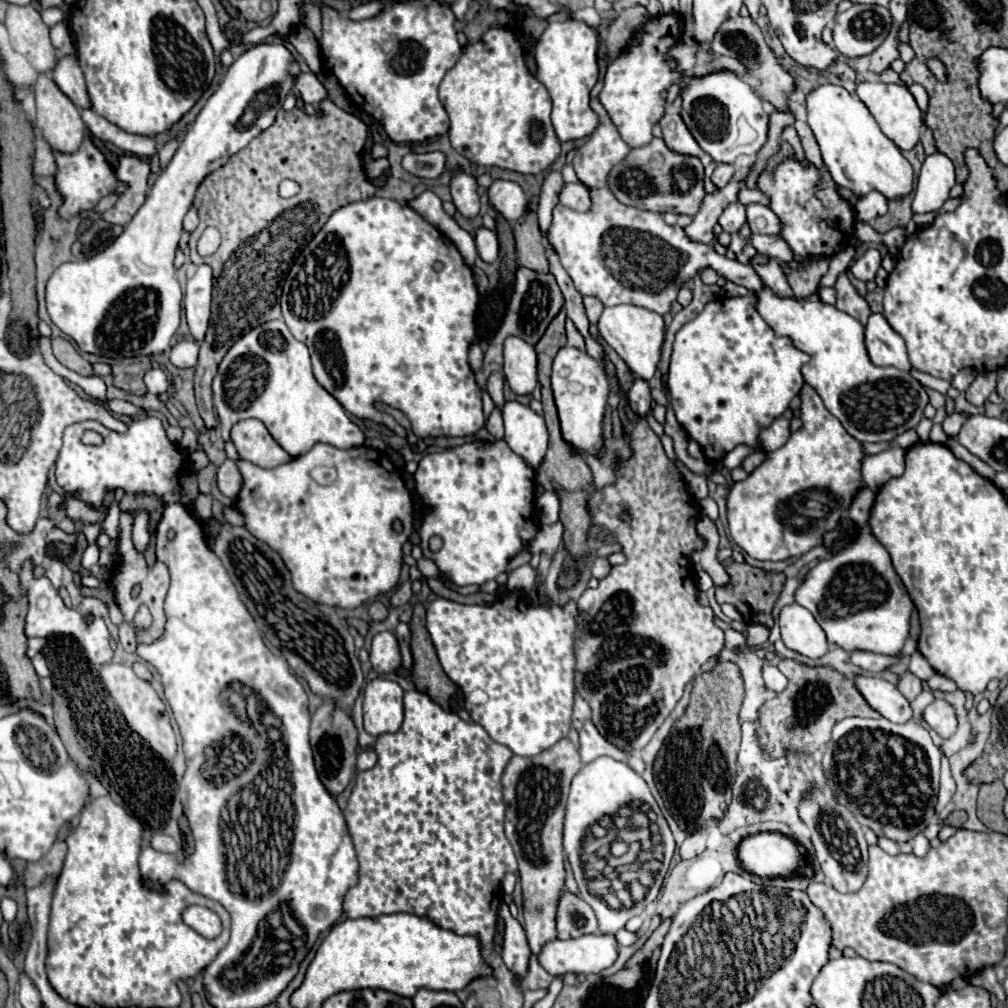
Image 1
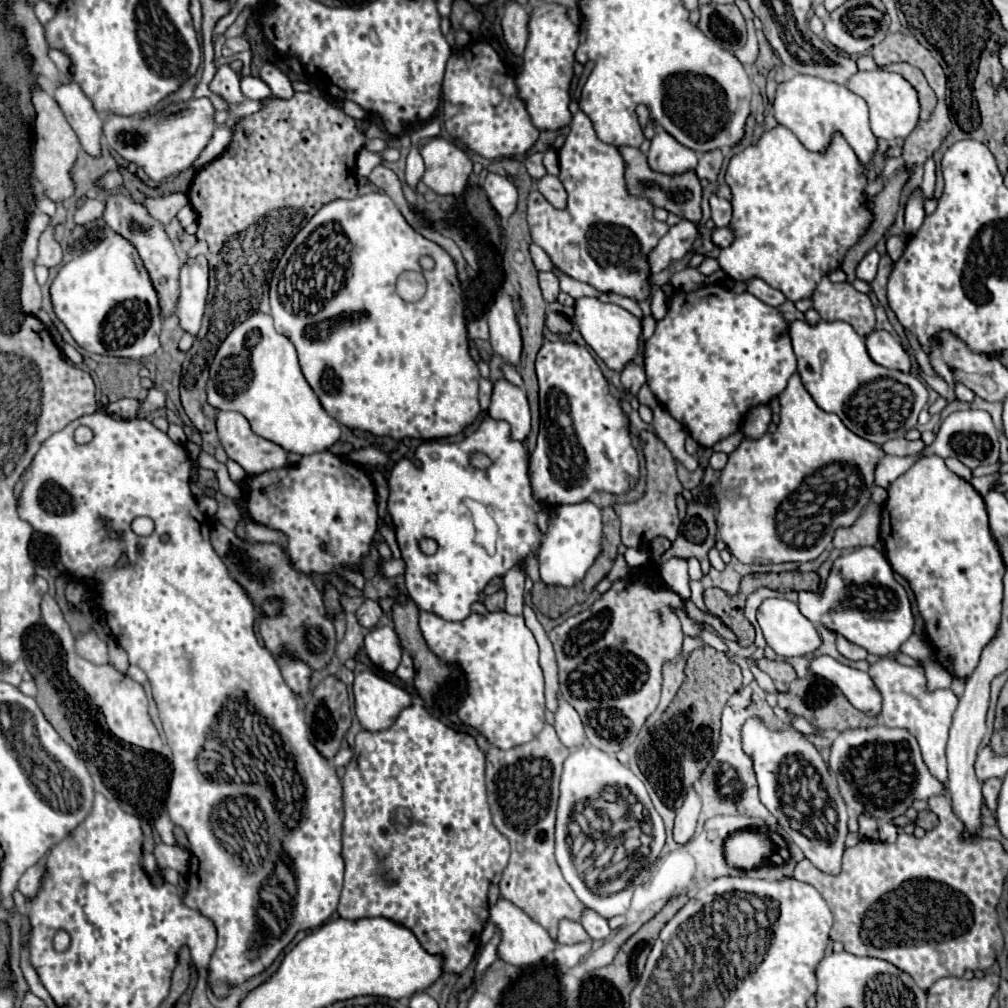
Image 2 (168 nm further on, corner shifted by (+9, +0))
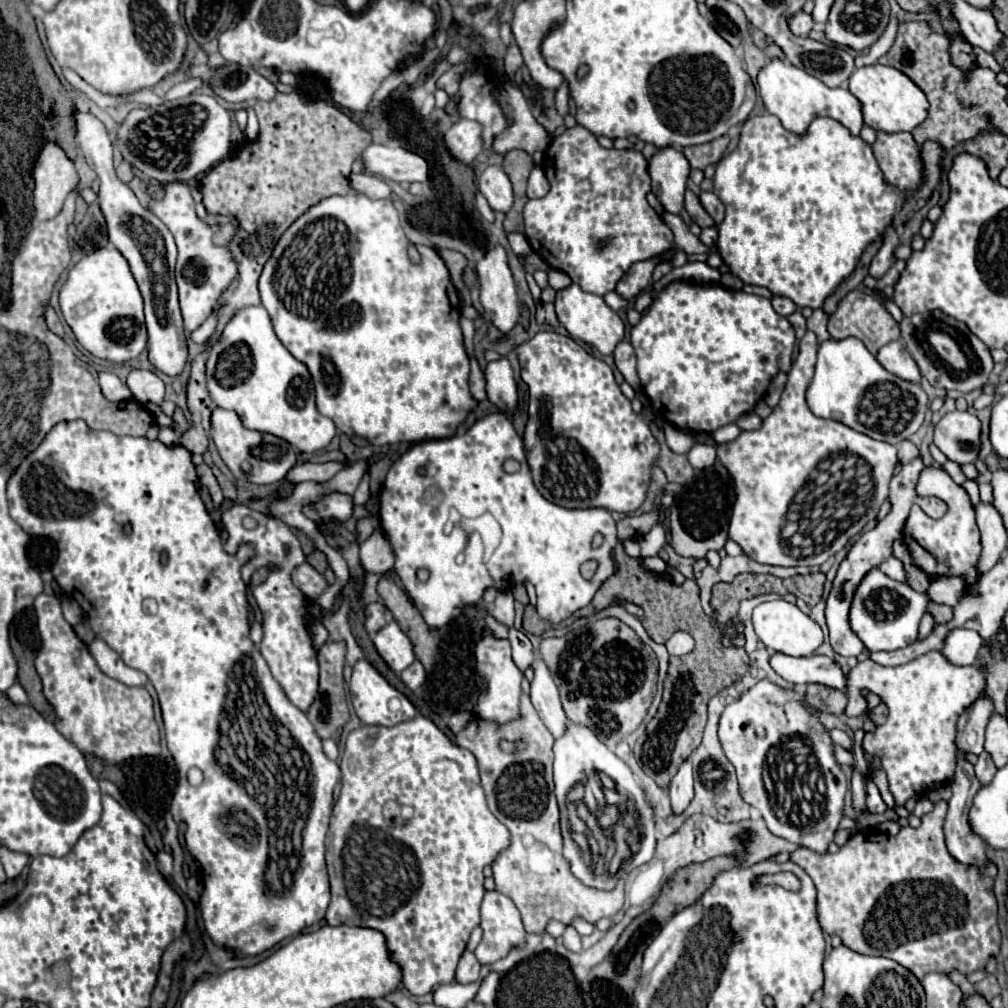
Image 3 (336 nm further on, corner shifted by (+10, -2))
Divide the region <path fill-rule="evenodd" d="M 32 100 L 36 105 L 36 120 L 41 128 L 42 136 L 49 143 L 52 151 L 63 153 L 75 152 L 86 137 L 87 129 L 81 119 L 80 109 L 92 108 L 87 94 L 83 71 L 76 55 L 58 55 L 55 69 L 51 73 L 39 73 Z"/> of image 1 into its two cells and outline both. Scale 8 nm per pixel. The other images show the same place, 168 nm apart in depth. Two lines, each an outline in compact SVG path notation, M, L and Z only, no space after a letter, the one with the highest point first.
M58 55L55 69L50 76L79 109L92 108L87 94L85 77L76 55Z
M39 73L34 85L32 98L34 96L35 100L32 100L32 102L36 105L36 120L43 133L42 136L49 143L52 151L63 153L75 152L79 148L79 145L82 144L84 137L88 135L78 106L55 84L50 73Z

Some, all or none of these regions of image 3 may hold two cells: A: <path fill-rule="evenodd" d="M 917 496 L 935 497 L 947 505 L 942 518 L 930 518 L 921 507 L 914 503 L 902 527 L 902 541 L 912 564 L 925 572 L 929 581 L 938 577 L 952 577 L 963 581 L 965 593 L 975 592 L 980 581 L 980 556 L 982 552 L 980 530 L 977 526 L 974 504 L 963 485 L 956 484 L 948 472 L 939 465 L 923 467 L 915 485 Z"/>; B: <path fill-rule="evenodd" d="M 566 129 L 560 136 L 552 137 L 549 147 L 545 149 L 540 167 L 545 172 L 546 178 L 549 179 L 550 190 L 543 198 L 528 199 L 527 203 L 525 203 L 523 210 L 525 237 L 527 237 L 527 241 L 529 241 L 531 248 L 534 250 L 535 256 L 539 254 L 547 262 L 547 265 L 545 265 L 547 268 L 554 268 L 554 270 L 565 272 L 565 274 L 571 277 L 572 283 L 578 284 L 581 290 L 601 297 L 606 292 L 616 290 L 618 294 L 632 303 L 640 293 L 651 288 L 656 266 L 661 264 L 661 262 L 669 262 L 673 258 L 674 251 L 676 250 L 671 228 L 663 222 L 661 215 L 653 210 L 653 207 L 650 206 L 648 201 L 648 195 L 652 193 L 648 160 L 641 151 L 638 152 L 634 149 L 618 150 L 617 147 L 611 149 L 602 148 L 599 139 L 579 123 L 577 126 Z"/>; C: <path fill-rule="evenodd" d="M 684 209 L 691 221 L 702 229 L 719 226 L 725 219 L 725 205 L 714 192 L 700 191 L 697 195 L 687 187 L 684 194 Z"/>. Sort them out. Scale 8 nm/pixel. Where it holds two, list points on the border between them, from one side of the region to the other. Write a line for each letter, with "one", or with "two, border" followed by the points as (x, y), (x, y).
A: one
B: two, border (674, 250), (665, 249), (659, 255), (636, 261), (622, 275), (616, 289)
C: two, border (698, 195), (700, 204), (716, 224)

